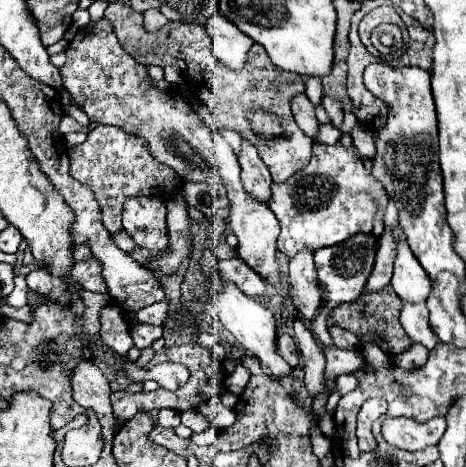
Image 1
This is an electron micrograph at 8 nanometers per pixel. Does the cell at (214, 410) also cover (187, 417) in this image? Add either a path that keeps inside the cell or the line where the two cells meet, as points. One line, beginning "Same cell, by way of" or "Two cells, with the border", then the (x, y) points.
Two cells, with the border (199, 409), (200, 412), (202, 412), (202, 414), (204, 414), (204, 416), (208, 418), (208, 420), (211, 422), (211, 425)

